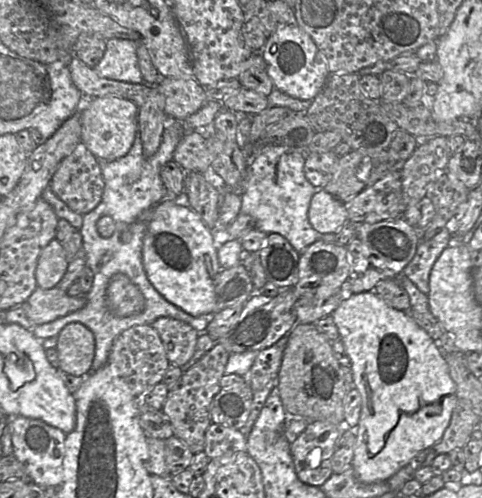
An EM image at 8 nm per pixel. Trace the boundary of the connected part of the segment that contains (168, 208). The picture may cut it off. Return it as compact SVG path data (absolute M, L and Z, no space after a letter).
M168 196L161 201L147 223L142 260L145 272L155 289L170 303L198 317L214 314L216 277L221 271L218 246L211 231L189 205Z

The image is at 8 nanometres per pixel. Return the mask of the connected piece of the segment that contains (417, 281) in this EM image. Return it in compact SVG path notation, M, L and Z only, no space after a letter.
M443 228L429 240L419 240L412 260L403 269L403 274L424 294L429 292L429 278L434 263L449 246L451 234Z

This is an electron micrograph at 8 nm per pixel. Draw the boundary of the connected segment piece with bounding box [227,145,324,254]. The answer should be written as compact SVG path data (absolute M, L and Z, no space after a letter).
M267 145L247 166L246 177L237 187L228 187L228 192L241 195L240 214L252 216L256 229L267 234L278 233L302 254L306 248L323 235L317 232L308 220L308 210L313 195L324 186L314 187L305 177L304 165L308 148Z

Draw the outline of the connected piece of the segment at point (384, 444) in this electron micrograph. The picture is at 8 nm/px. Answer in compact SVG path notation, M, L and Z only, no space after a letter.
M373 291L352 294L339 304L331 316L350 358L353 382L362 401L359 423L354 429L356 444L352 468L360 482L383 481L442 438L458 401L456 385L449 374L447 361L440 353L440 340L432 340L410 316L389 307Z

